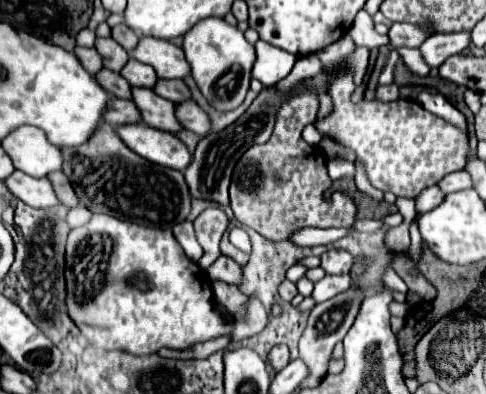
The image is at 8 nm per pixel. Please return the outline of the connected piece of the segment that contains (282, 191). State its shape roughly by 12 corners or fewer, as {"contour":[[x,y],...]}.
{"contour":[[312,90],[290,98],[270,140],[236,164],[230,206],[270,240],[354,232],[356,204],[302,140]]}

